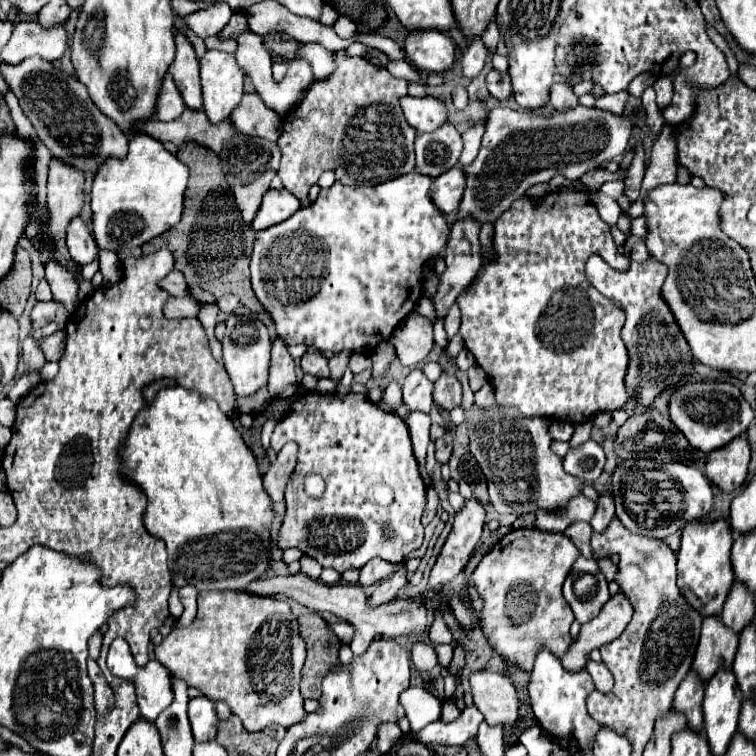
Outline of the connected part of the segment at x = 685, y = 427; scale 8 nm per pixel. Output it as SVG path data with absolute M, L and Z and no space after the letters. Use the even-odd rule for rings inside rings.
M687 383L673 393L669 413L671 421L681 429L687 441L703 453L717 451L735 437L743 435L755 417L751 405L731 383Z

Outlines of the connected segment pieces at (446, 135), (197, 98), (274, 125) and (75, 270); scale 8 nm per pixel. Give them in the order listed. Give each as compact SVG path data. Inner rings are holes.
M445 123L441 131L421 133L415 139L417 171L435 179L447 169L457 165L461 149L463 149L461 133L451 123Z
M175 33L177 43L177 55L175 61L169 67L169 73L173 75L183 101L189 109L201 109L201 85L199 85L199 61L195 55L195 49L191 41L185 37L185 33Z
M245 93L229 119L233 121L237 131L245 135L265 137L273 143L279 141L281 117L275 111L269 111L257 93Z
M51 159L49 163L49 181L47 181L47 207L49 207L49 233L53 239L53 253L55 253L55 261L67 271L71 273L75 279L79 279L79 265L71 259L69 251L67 251L67 243L65 243L65 231L69 227L69 223L81 215L83 203L85 203L85 193L83 193L83 181L85 177L81 175L81 171L73 171L73 167L65 167L65 163L61 163L59 159Z

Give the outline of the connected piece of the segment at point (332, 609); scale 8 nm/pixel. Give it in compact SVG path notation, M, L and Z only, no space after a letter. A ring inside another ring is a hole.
M297 573L291 577L265 577L261 583L253 583L253 587L247 587L245 591L257 593L257 595L287 595L301 605L305 605L311 611L317 613L333 613L349 623L355 625L355 637L351 641L353 655L363 655L365 649L371 645L375 637L389 637L397 639L401 635L425 635L427 629L427 599L425 597L409 597L409 599L395 599L387 605L379 607L367 607L365 591L359 585L325 585L321 581L313 581L305 573Z

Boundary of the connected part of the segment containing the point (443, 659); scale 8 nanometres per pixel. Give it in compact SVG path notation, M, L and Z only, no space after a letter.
M433 643L433 649L437 653L437 659L439 659L439 665L441 667L447 667L451 657L453 657L453 647L451 645L441 645L441 643Z

